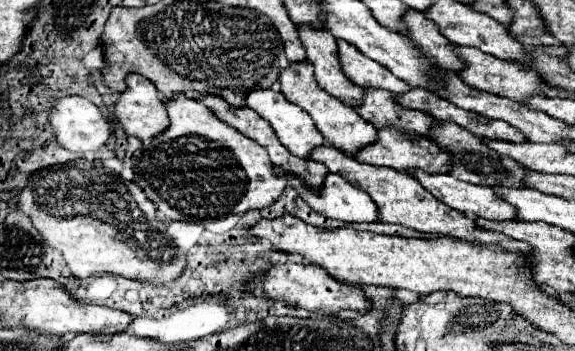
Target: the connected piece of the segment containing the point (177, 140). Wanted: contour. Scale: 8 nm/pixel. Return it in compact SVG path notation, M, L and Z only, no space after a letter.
M177 95L175 99L165 101L165 105L169 109L171 125L165 133L143 143L143 149L133 155L133 169L139 175L137 185L145 191L145 195L165 215L167 221L205 223L223 219L227 215L239 215L249 209L263 209L279 199L279 195L287 187L287 179L273 175L271 159L259 143L217 119L209 107L195 99Z

